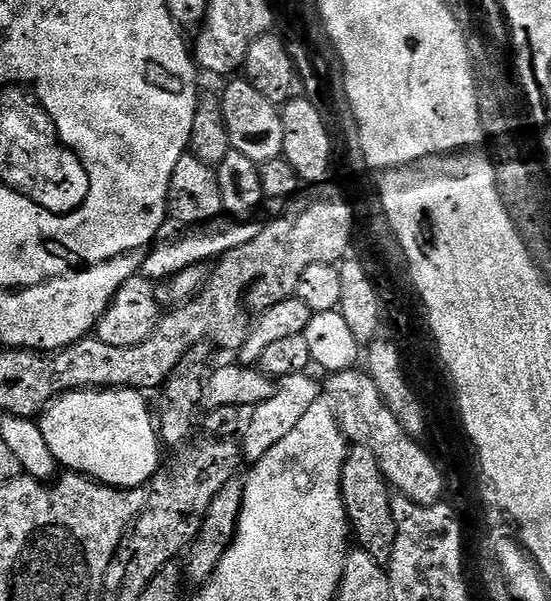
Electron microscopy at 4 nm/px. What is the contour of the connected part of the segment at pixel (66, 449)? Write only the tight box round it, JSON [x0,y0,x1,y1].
[38,387,161,487]

